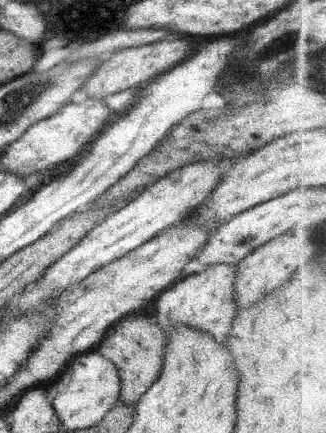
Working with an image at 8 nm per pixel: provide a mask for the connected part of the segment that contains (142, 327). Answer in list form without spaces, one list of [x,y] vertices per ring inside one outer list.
[[[156,315],[122,318],[106,329],[97,350],[118,369],[121,380],[120,403],[135,405],[143,392],[158,378],[158,372],[162,370],[162,348],[166,346],[166,338],[167,334],[162,332]]]

